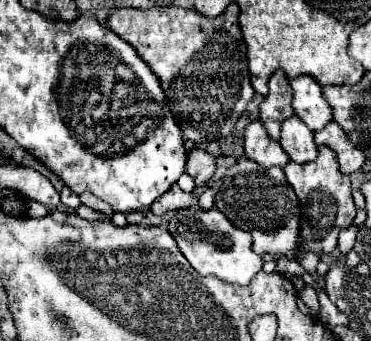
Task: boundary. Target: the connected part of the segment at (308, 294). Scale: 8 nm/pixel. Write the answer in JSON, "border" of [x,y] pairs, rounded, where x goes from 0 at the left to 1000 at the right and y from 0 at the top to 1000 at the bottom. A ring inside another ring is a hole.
{"border":[[[822,842],[817,853],[806,853],[806,871],[811,871],[811,883],[838,906],[838,912],[860,912],[860,883],[854,883],[854,859],[849,859],[849,848],[844,842]]]}

